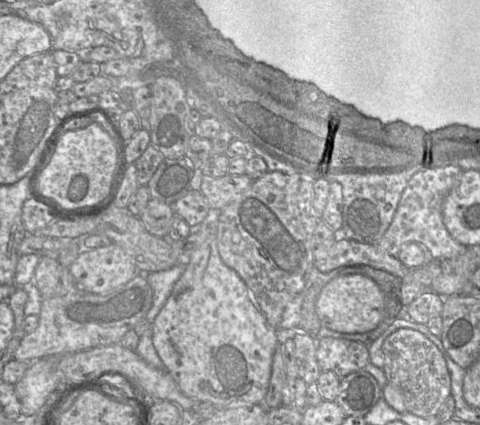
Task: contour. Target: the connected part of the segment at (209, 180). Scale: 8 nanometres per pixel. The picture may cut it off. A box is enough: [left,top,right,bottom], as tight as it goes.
[200,174,252,210]

